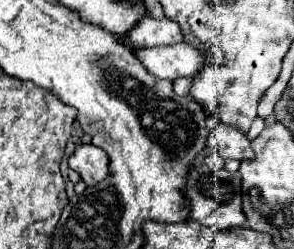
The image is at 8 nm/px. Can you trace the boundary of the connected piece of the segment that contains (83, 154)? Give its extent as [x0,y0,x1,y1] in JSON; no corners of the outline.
[69,145,109,185]

